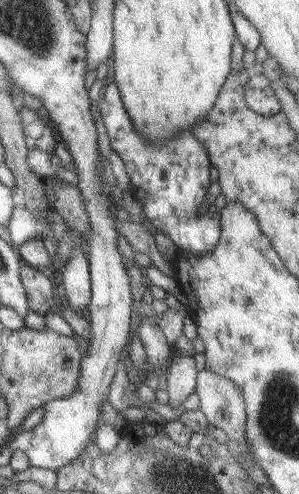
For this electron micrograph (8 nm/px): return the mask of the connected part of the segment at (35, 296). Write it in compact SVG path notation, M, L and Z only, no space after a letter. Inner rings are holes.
M26 263L20 268L20 277L28 296L28 309L30 312L38 313L42 316L50 309L54 285L42 269L34 268Z

